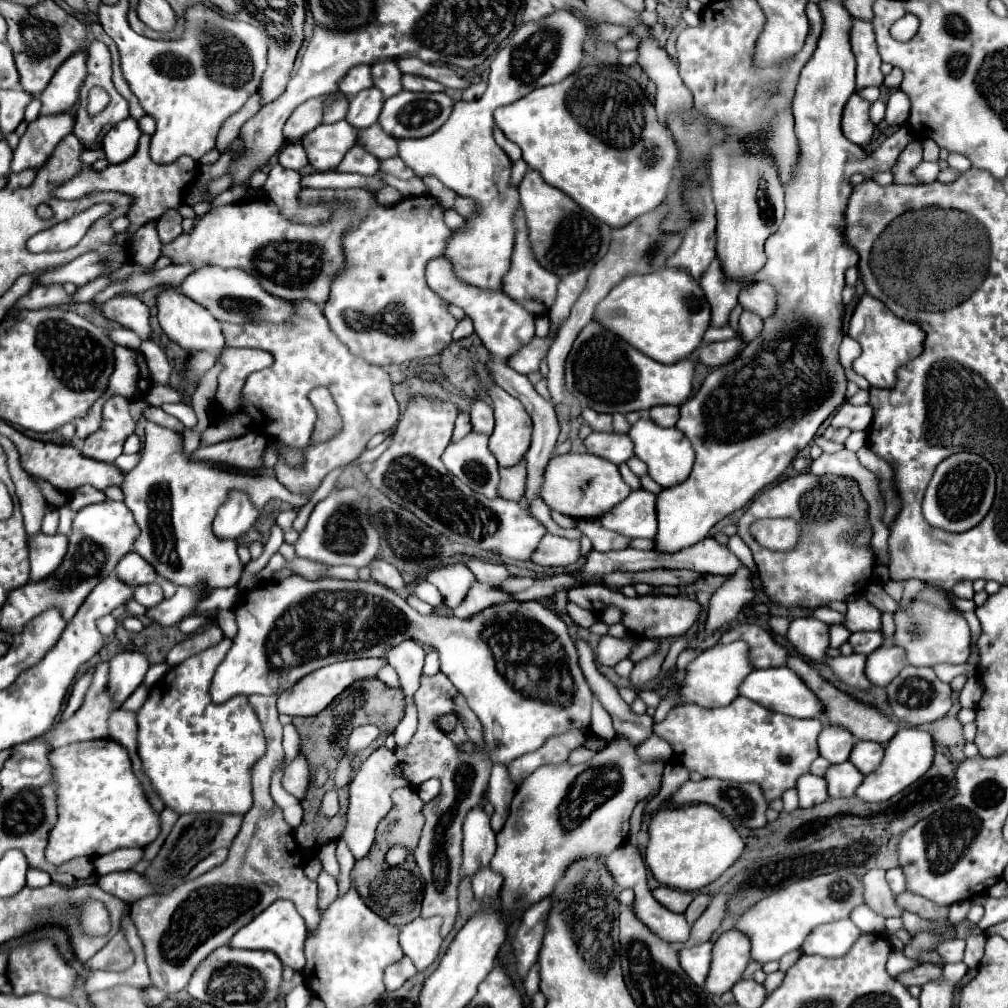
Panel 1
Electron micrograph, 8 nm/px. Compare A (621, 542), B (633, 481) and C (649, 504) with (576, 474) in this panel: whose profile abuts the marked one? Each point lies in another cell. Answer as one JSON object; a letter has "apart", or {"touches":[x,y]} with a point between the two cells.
{"A":{"touches":[588,517]},"B":{"touches":[623,478]},"C":{"touches":[615,505]}}

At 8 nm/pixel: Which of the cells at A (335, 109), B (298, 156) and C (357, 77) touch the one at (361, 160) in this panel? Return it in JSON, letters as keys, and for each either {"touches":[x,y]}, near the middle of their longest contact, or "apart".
{"A":"apart","B":"apart","C":"apart"}

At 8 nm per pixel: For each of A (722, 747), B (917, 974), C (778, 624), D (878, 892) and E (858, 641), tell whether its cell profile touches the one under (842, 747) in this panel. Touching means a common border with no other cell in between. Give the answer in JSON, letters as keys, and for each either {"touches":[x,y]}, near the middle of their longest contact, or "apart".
{"A":{"touches":[818,737]},"B":"apart","C":"apart","D":"apart","E":"apart"}

